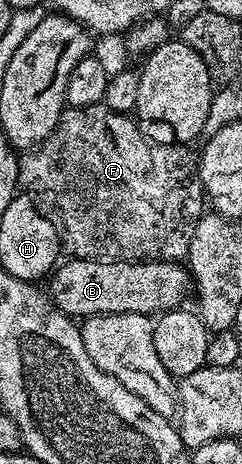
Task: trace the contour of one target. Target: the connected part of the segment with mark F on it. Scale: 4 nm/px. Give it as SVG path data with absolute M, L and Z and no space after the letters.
M95 104L94 106L86 106L85 108L69 108L65 107L64 113L60 116L60 124L57 128L53 130L53 132L48 135L48 137L41 142L41 144L37 144L35 148L25 151L23 155L19 157L18 163L20 165L20 169L18 170L18 184L19 187L22 186L24 188L23 191L25 193L31 194L36 201L36 208L39 212L45 216L45 218L52 223L54 226L54 230L58 234L58 238L60 239L61 249L69 257L78 259L78 260L143 260L145 262L150 260L171 260L173 262L180 262L185 259L188 255L188 251L190 250L190 238L194 238L194 226L198 226L198 222L200 221L200 217L205 215L206 212L206 195L204 191L204 187L200 182L200 173L198 171L198 156L194 151L191 152L191 147L185 146L180 142L171 142L172 144L151 144L150 141L147 140L146 137L140 133L141 125L137 123L135 119L129 118L123 112L112 112L111 109L105 107L104 104Z

